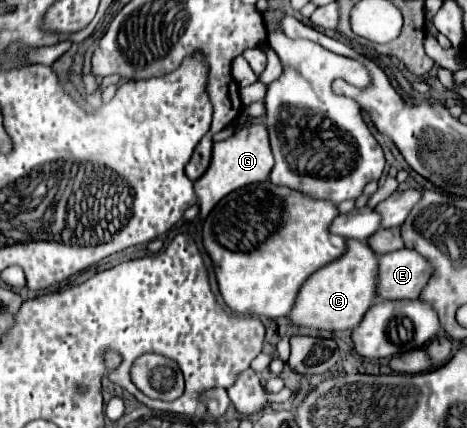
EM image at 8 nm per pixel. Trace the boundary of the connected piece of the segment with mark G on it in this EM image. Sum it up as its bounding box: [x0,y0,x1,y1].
[195,120,273,218]

